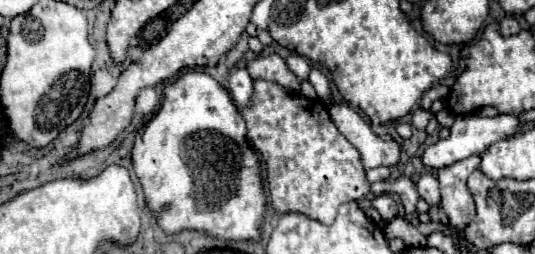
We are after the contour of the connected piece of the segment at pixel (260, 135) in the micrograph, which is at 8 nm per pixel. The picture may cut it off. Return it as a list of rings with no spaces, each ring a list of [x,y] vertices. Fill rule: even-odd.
[[[254,80],[252,102],[240,108],[240,114],[248,124],[250,144],[266,162],[274,212],[298,212],[330,226],[340,204],[368,196],[370,182],[362,158],[338,132],[322,102],[296,96],[272,80]]]

